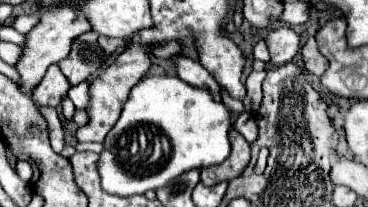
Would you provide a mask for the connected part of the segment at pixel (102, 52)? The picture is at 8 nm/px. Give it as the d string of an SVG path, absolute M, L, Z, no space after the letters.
M92 30L84 32L72 42L70 54L62 62L58 62L58 66L72 86L80 84L88 80L118 46L126 46L128 40L130 38L126 40L106 38L106 36L94 34Z

